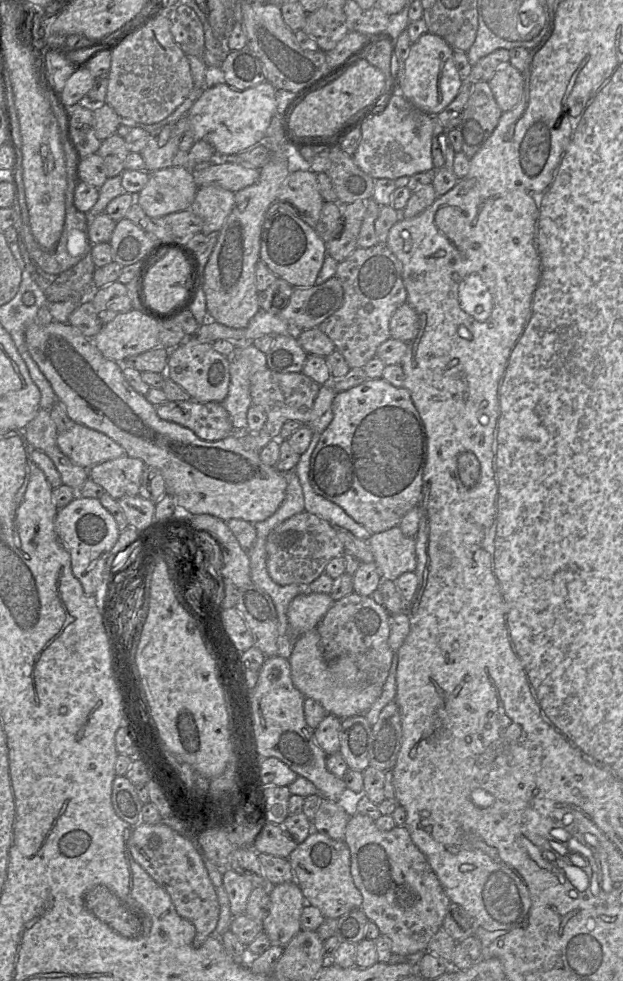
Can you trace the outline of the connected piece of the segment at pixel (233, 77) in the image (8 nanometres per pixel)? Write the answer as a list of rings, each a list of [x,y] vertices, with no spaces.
[[[248,47],[227,52],[220,69],[221,79],[236,90],[245,90],[266,81],[261,62]]]

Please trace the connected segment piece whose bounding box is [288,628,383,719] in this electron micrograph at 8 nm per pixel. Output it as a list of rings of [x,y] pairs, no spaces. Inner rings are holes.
[[[317,628],[296,638],[288,660],[293,685],[305,698],[316,700],[327,714],[333,714],[339,719],[364,716],[382,693],[382,687],[362,682],[362,675],[350,657],[326,658]]]

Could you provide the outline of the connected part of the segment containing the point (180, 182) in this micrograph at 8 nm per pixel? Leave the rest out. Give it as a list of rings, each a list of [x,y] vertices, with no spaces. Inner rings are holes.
[[[171,166],[149,174],[149,179],[144,188],[135,196],[135,202],[151,218],[164,217],[167,214],[189,209],[198,186],[194,174],[181,166]]]

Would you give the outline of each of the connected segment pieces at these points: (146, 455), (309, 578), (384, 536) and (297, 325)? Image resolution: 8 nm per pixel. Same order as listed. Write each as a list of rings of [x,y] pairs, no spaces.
[[[37,321],[26,327],[25,343],[70,419],[105,434],[123,447],[127,456],[140,459],[146,467],[158,470],[164,479],[166,494],[172,496],[179,511],[186,515],[208,514],[223,521],[241,519],[255,524],[271,517],[281,506],[287,488],[285,475],[264,464],[259,452],[245,449],[239,435],[230,434],[222,440],[206,441],[189,428],[161,419],[156,406],[129,385],[123,375],[122,363],[105,357],[92,339],[87,339],[76,327],[56,321],[42,325]]]
[[[303,511],[276,526],[266,541],[266,567],[271,579],[278,585],[309,585],[325,572],[327,564],[335,557],[343,556],[345,547],[340,540],[337,528],[328,521]]]
[[[398,526],[372,534],[367,542],[383,580],[395,581],[404,573],[416,571],[415,537],[406,537]]]
[[[336,276],[320,285],[293,287],[289,302],[279,316],[297,331],[315,328],[342,306],[343,298],[343,287]]]

